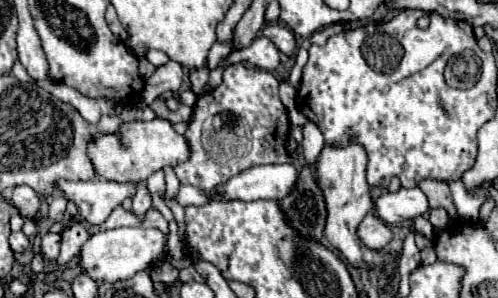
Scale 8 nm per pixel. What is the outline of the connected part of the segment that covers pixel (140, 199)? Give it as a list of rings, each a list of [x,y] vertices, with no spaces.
[[[140,181],[136,185],[136,195],[132,197],[132,209],[136,211],[136,215],[144,215],[144,211],[148,211],[152,207],[152,201],[150,201],[150,195],[148,195],[148,189],[146,185]]]

